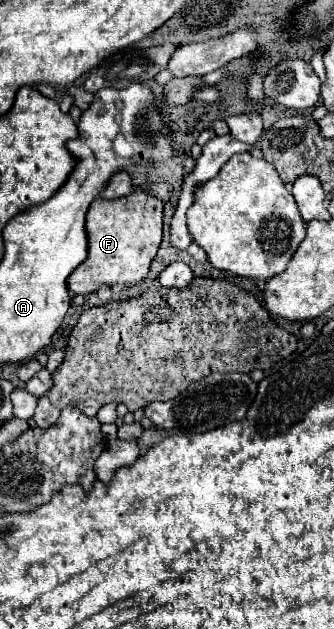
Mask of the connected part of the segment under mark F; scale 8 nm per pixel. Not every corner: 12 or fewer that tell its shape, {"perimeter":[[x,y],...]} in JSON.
{"perimeter":[[96,198],[88,258],[70,292],[146,278],[162,240],[162,200]]}

